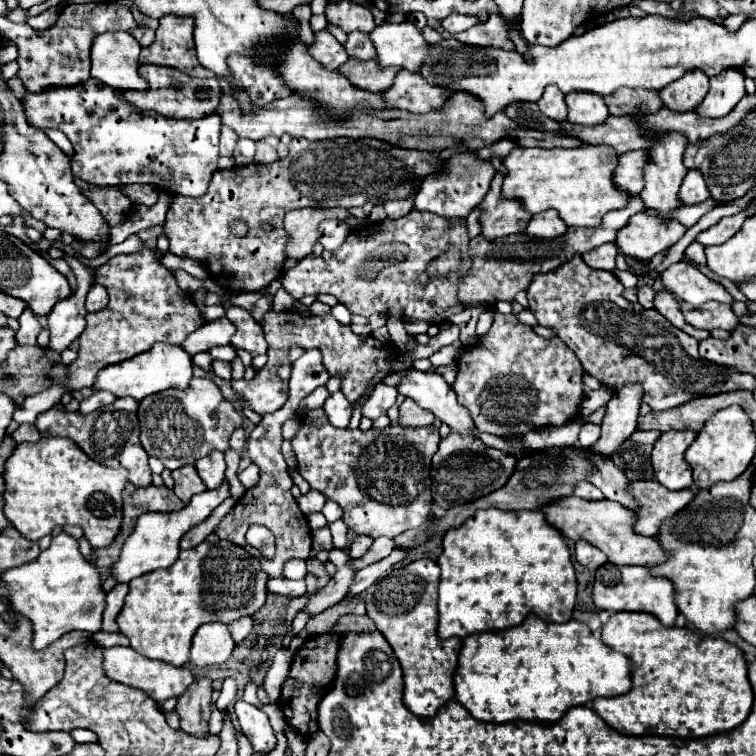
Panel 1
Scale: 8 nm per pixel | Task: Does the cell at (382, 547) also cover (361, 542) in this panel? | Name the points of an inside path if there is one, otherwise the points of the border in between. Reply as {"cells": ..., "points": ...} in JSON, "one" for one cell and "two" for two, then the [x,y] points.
{"cells":"two","points":[[351,559],[361,558],[365,553],[367,553],[367,551],[371,548],[371,545],[374,543],[374,538]]}

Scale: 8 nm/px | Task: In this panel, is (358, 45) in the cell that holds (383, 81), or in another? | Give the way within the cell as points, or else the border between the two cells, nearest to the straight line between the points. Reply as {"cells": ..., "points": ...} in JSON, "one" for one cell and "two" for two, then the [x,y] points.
{"cells":"two","points":[[348,58],[353,58],[356,62],[365,62],[375,58]]}

